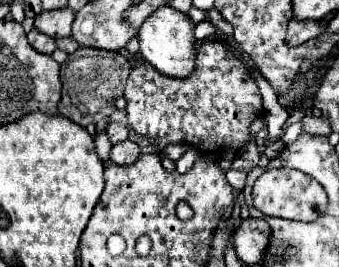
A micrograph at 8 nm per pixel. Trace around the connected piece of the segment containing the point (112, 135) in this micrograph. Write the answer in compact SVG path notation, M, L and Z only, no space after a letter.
M111 121L111 123L107 125L107 135L109 135L109 141L111 141L113 145L115 145L115 143L121 143L121 141L125 141L125 139L129 137L129 127Z

